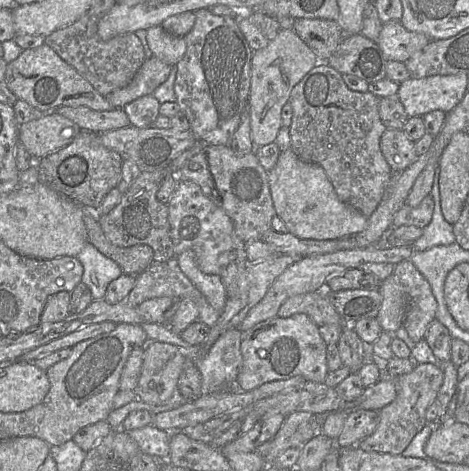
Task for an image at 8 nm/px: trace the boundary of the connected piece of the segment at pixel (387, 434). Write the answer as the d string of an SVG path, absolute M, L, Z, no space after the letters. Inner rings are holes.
M378 361L379 381L394 381L397 396L391 403L378 411L380 420L374 433L360 441L356 446L366 452L401 455L413 438L427 424L426 410L430 404L437 400L439 390L443 384L443 369L441 364L420 363L415 364L410 373L393 377L386 370L386 362Z

